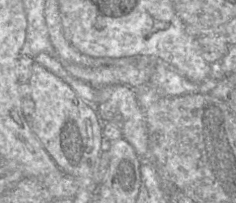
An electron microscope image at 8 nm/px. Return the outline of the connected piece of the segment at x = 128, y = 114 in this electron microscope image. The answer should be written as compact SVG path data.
M39 53L33 59L35 62L39 63L41 66L66 82L74 90L74 92L85 102L95 102L97 104L101 104L102 102L108 101L114 104L124 120L123 126L121 128L122 137L133 146L135 152L140 158L148 156L147 127L144 117L144 111L137 101L136 90L126 85L113 85L95 88L87 82L73 77L60 64L57 58L50 56L47 53Z

